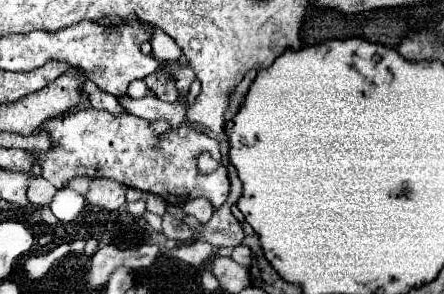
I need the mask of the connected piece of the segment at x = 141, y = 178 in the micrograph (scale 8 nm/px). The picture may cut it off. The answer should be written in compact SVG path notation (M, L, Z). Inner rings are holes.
M90 107L62 119L54 117L44 121L40 129L50 131L54 139L54 151L38 159L42 177L46 177L58 189L64 187L74 175L86 175L120 181L126 187L160 195L166 203L174 205L184 205L188 199L204 197L214 209L218 209L228 197L228 169L222 163L210 175L202 175L196 167L196 159L202 151L210 151L214 159L222 161L220 143L206 133L192 129L190 125L154 135L146 119L134 115L122 115L122 119L114 119L114 115L106 115L106 111Z

